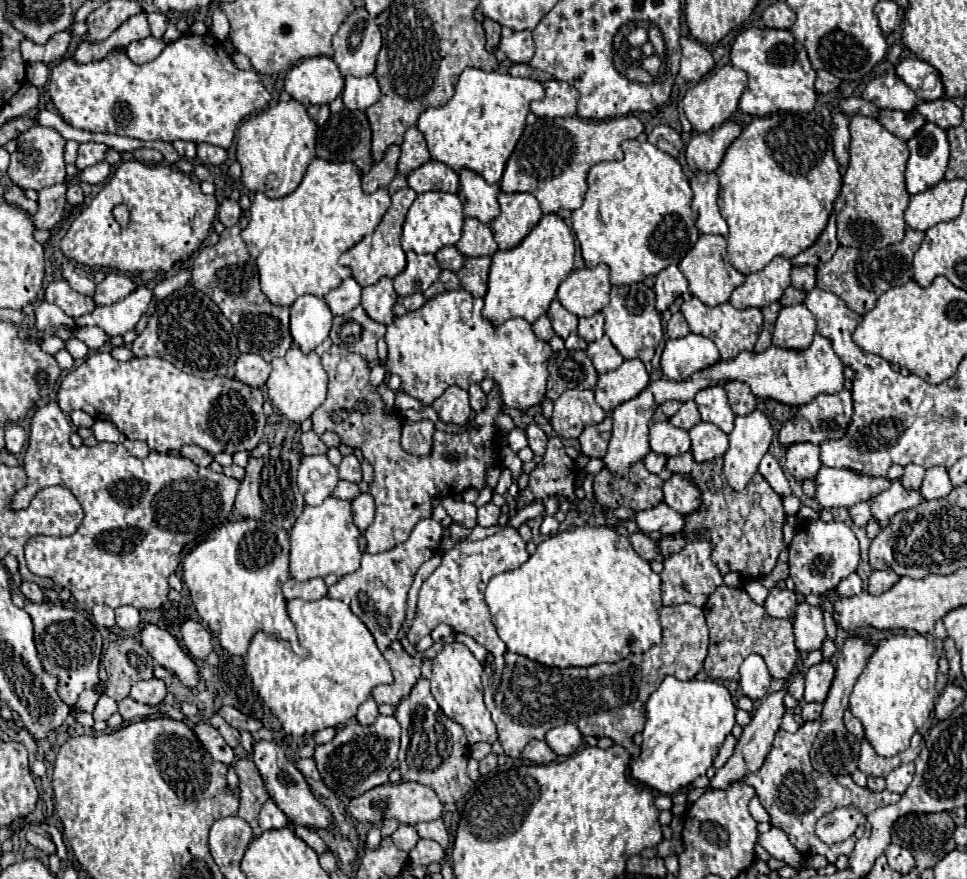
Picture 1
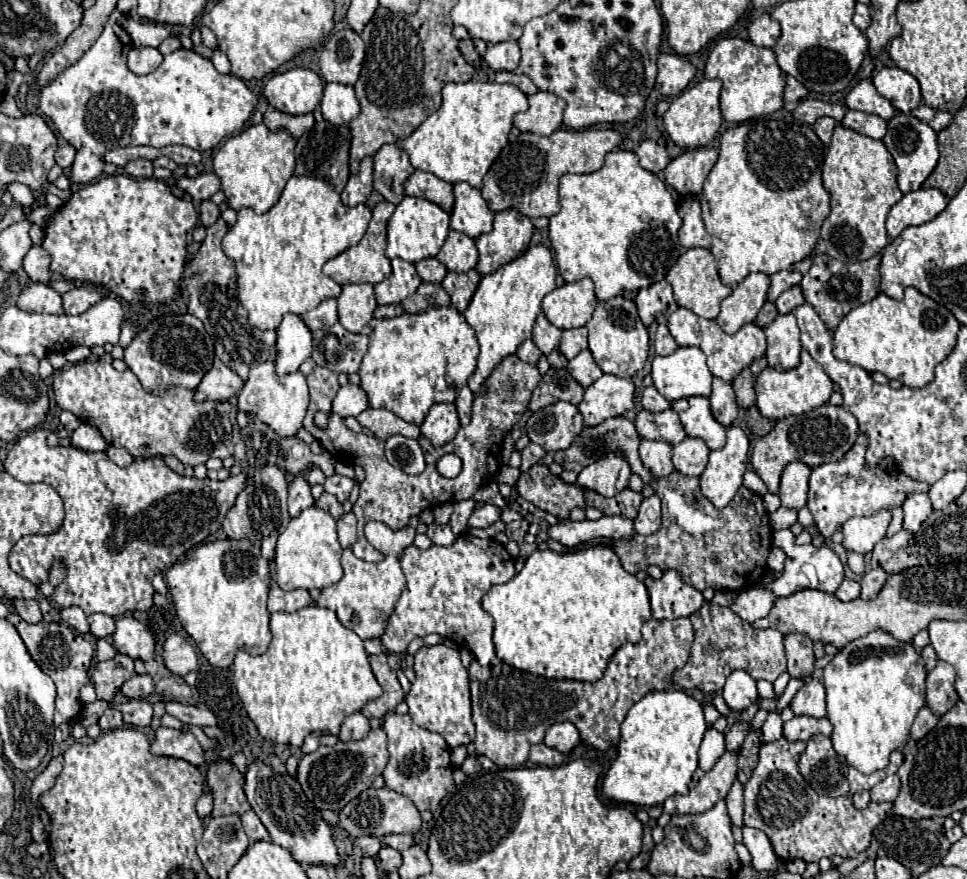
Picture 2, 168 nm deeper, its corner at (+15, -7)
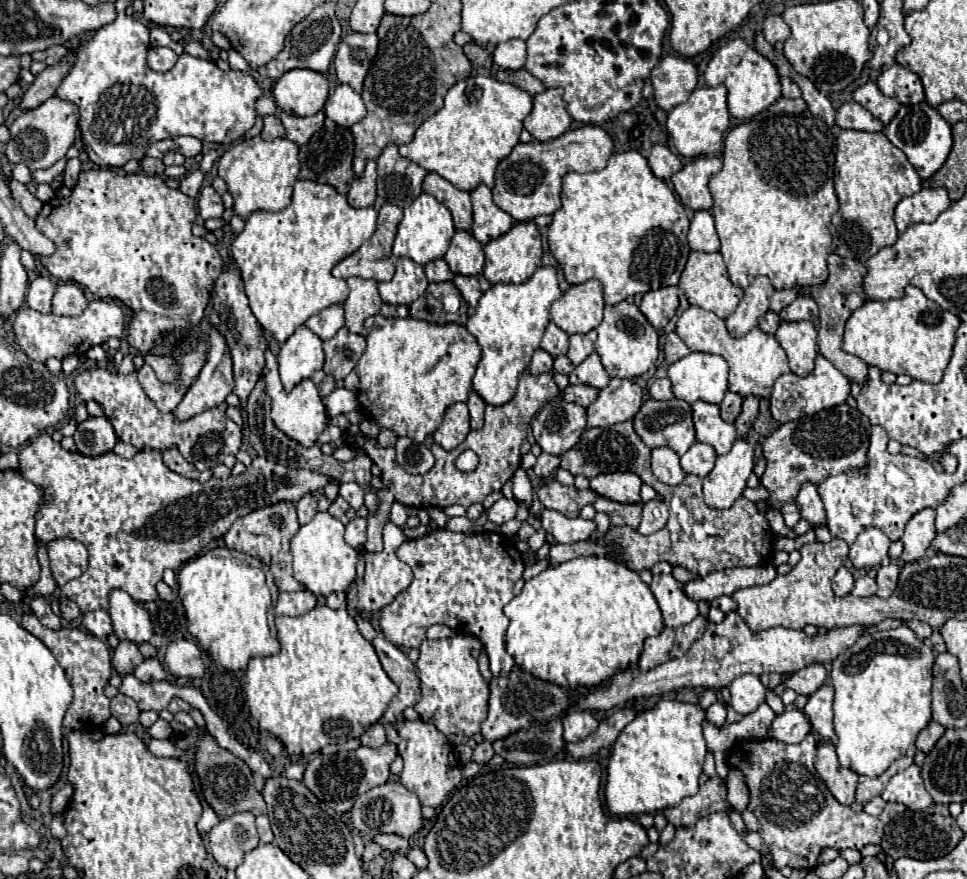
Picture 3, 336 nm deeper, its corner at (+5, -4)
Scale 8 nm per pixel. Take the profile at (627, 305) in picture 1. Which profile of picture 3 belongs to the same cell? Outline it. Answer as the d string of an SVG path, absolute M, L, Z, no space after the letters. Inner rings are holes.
M621 301L619 305L605 305L605 317L603 323L597 327L597 333L599 337L595 341L595 351L599 353L609 377L641 377L655 365L659 355L658 331L651 327L651 323L643 317L635 303Z

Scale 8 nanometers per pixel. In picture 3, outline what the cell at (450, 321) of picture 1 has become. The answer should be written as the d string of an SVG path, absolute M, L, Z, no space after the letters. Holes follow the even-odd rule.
M375 315L367 323L367 347L355 365L359 375L359 411L365 417L369 415L371 421L375 421L381 429L391 429L397 437L405 435L415 443L423 443L427 435L437 431L447 407L459 401L467 401L471 393L471 379L481 357L481 347L475 337L461 325L427 325L425 321L413 317L387 319L383 315Z

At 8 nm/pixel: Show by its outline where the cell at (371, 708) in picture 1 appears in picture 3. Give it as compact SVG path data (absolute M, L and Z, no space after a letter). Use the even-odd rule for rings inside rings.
M381 723L373 725L367 733L363 733L363 737L361 737L359 741L361 741L361 745L365 745L365 747L381 747L381 745L385 745L385 743L387 743L387 737L385 737L383 725L381 725Z

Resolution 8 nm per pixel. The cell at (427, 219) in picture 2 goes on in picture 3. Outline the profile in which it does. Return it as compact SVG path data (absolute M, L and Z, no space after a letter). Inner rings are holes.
M421 193L407 209L405 209L405 217L399 223L399 231L393 243L393 255L395 257L407 257L419 265L425 265L429 261L441 259L449 247L449 241L455 233L455 225L451 219L451 211L439 203L433 195Z

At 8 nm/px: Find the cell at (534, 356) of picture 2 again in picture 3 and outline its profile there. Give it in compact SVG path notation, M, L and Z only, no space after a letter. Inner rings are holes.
M537 349L537 351L535 351L535 355L533 355L533 359L531 359L529 373L537 377L537 375L547 373L547 371L551 371L551 369L553 369L553 357L551 357L547 351Z

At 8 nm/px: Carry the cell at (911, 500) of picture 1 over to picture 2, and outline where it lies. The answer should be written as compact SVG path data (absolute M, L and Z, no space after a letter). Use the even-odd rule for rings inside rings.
M879 510L871 516L853 516L843 524L843 546L859 554L869 554L885 536L891 522L891 510Z

